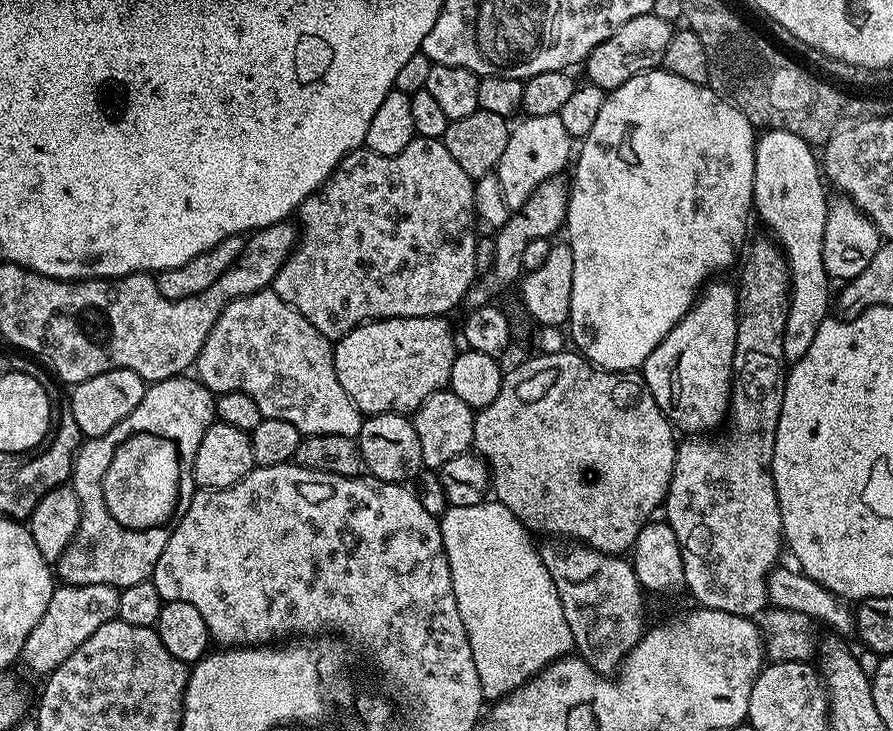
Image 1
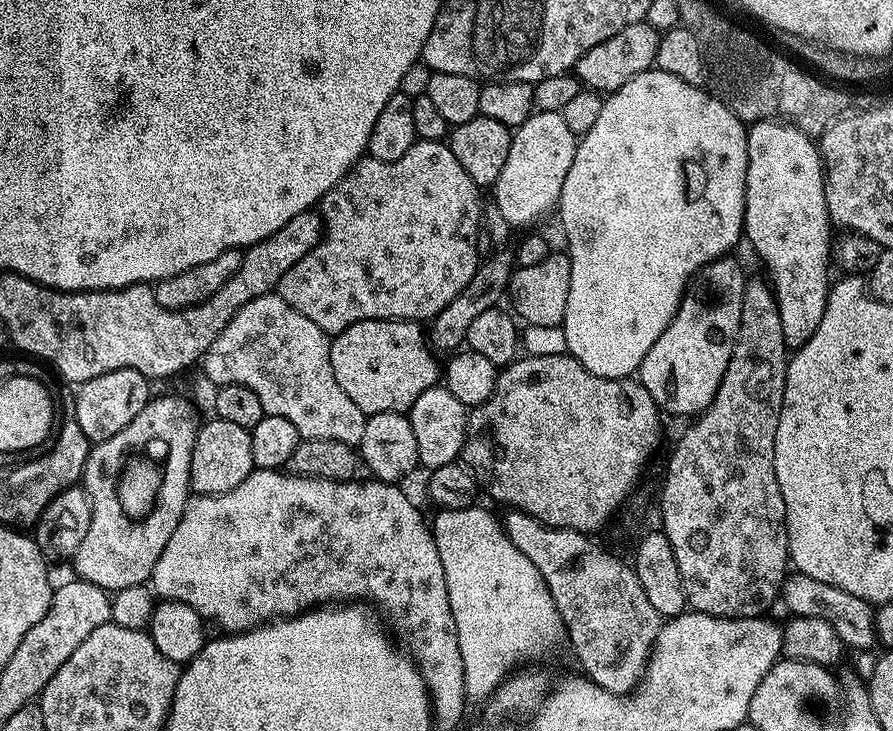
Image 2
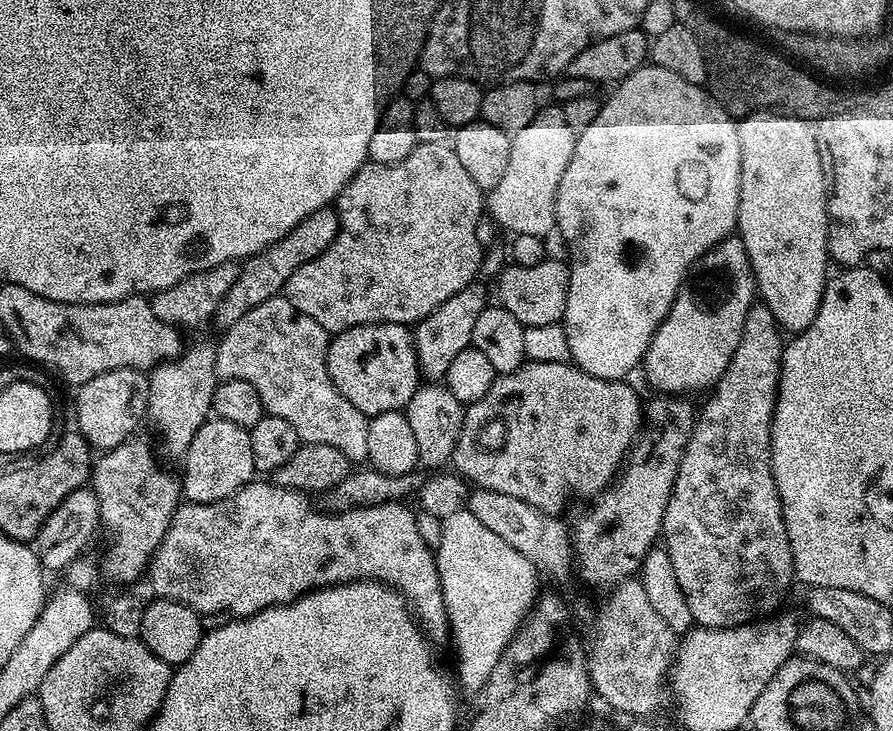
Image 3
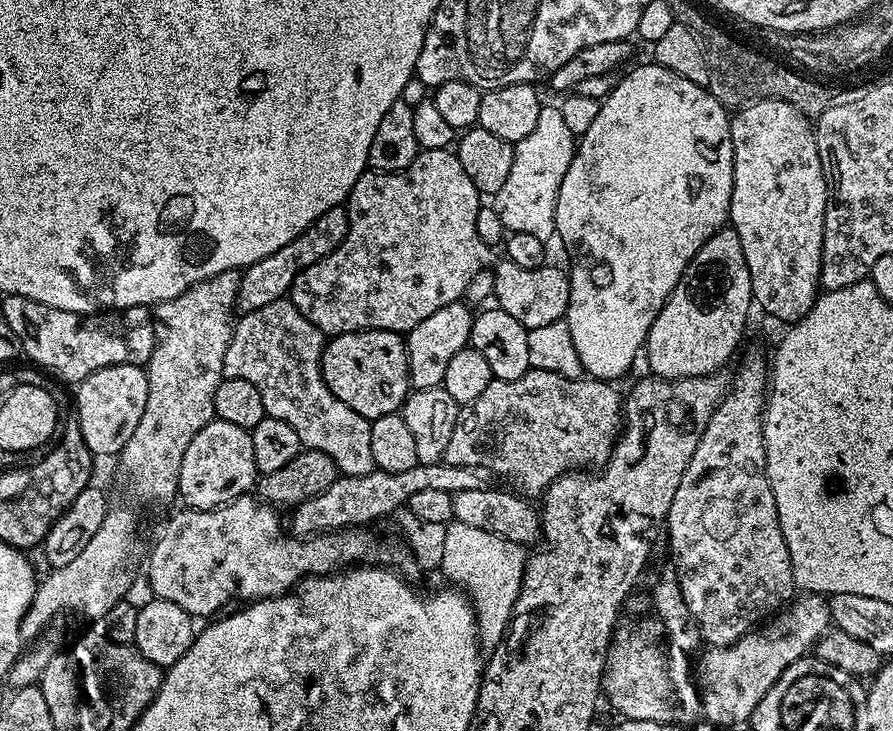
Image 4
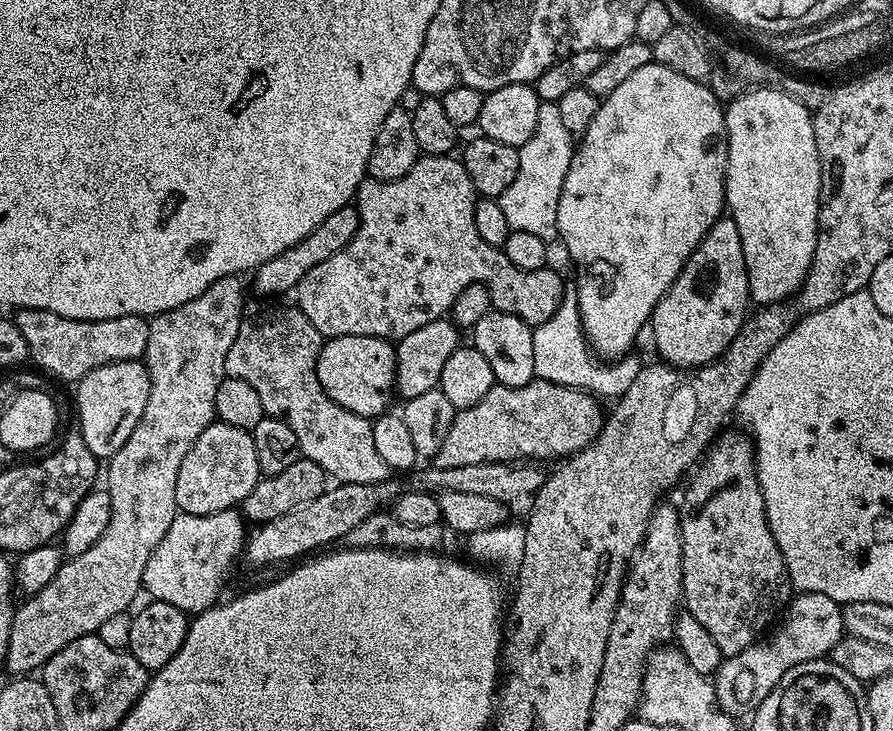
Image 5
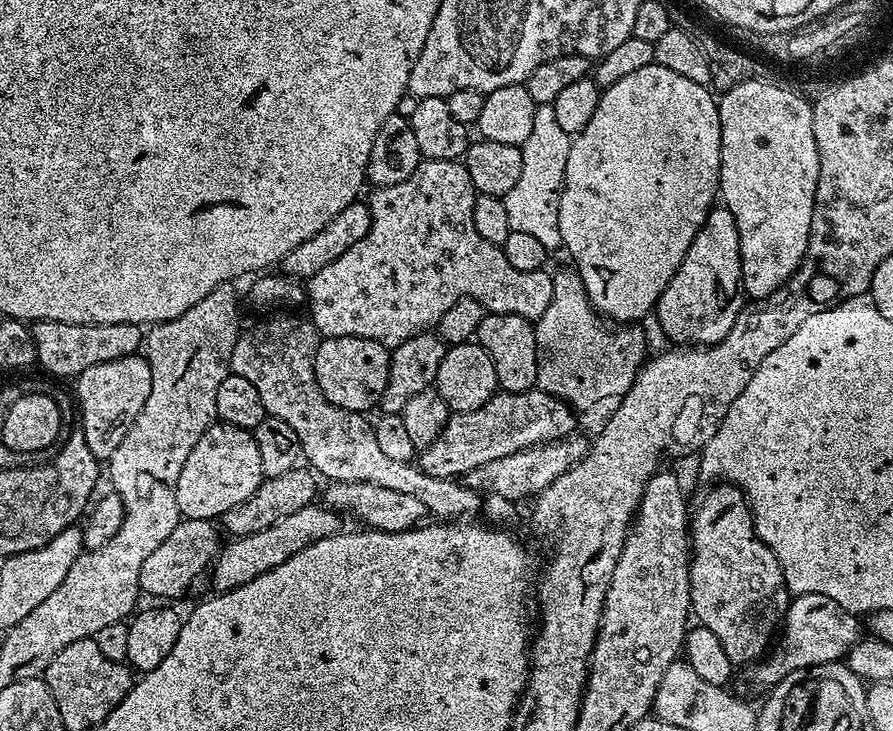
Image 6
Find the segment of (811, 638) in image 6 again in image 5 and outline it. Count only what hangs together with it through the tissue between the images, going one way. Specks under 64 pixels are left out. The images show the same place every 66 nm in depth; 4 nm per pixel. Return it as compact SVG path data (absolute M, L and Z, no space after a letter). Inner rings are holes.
M800 592L797 597L796 601L793 599L787 605L788 617L784 621L781 619L767 635L748 644L741 652L719 661L714 672L714 687L716 703L724 712L737 714L748 703L760 704L768 696L768 692L778 686L786 670L807 660L825 657L840 637L845 635L844 615L839 603L826 598L826 594L813 592Z

